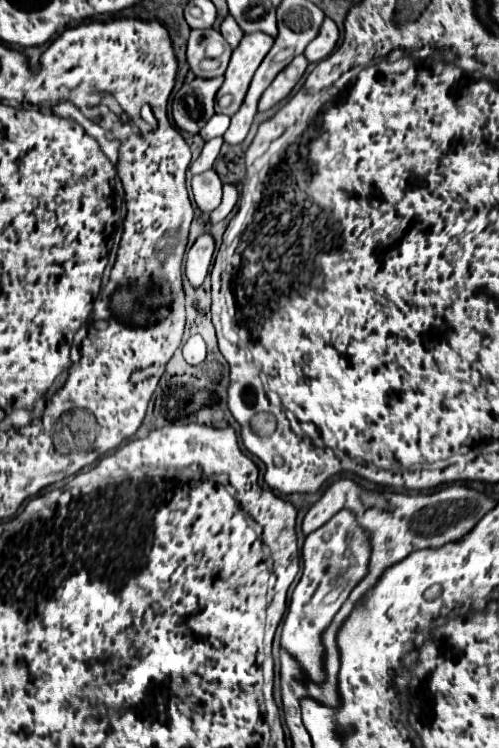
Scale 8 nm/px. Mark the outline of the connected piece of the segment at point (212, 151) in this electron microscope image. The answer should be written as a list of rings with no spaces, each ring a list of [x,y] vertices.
[[[215,137],[215,139],[207,141],[205,147],[203,147],[203,151],[201,151],[201,155],[199,155],[199,159],[191,163],[191,173],[199,175],[199,173],[211,169],[213,163],[215,163],[215,159],[217,159],[217,155],[219,155],[221,145],[223,145],[223,137]]]

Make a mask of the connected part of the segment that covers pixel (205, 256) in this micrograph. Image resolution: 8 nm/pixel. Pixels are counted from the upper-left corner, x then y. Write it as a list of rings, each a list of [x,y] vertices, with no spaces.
[[[203,233],[197,237],[193,247],[187,253],[187,263],[185,263],[185,273],[191,285],[199,287],[209,271],[209,263],[215,251],[215,239],[211,233]]]

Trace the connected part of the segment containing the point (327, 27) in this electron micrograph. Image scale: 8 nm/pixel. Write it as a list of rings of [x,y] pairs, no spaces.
[[[325,17],[319,35],[307,45],[305,57],[307,57],[311,63],[317,63],[317,61],[325,59],[325,57],[335,49],[337,39],[339,39],[339,29],[337,29],[337,25],[335,25],[329,17]]]

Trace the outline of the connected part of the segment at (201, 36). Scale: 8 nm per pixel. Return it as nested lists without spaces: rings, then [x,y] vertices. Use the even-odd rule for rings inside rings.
[[[195,29],[191,31],[191,37],[189,37],[189,43],[187,43],[187,61],[191,65],[191,71],[197,75],[197,77],[217,77],[217,75],[223,75],[225,73],[225,67],[227,67],[227,61],[231,55],[231,47],[229,43],[223,39],[223,35],[215,29]],[[209,45],[221,45],[221,49],[225,49],[227,53],[219,55],[217,61],[219,61],[219,67],[213,69],[213,71],[205,71],[201,69],[201,61],[207,59],[207,47]]]

